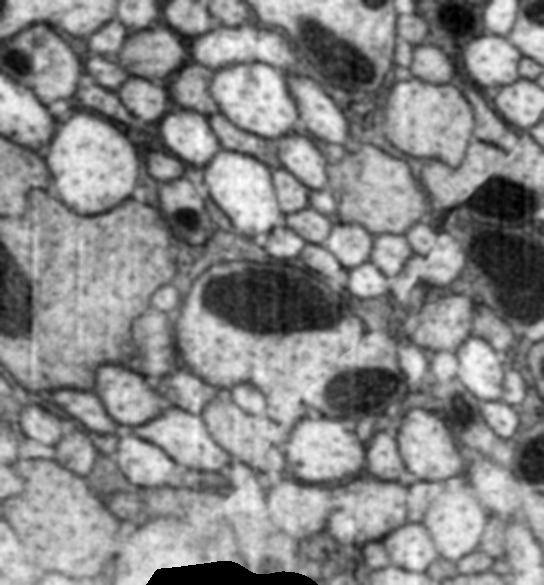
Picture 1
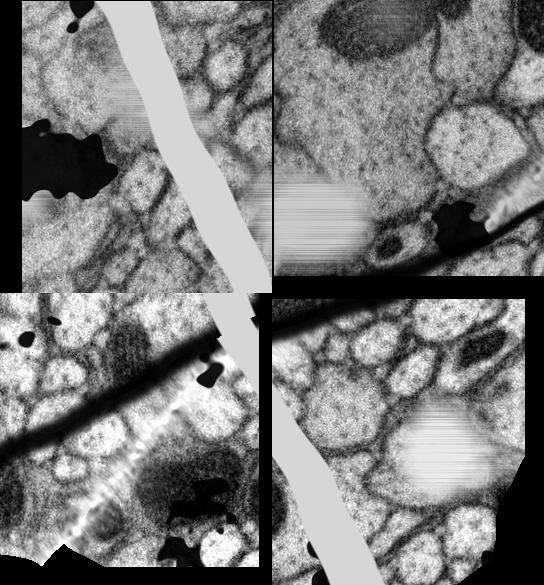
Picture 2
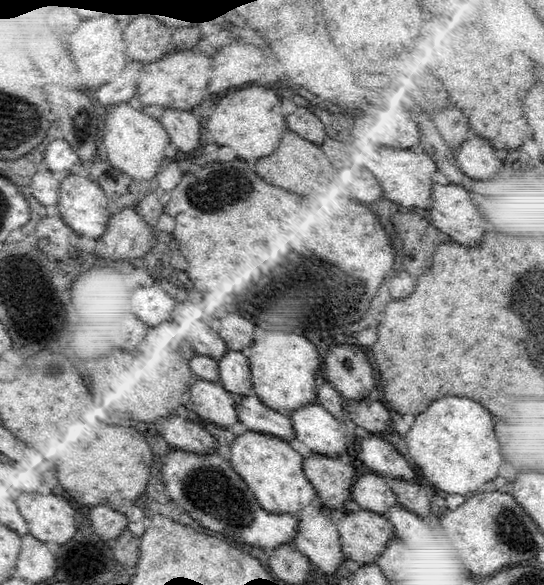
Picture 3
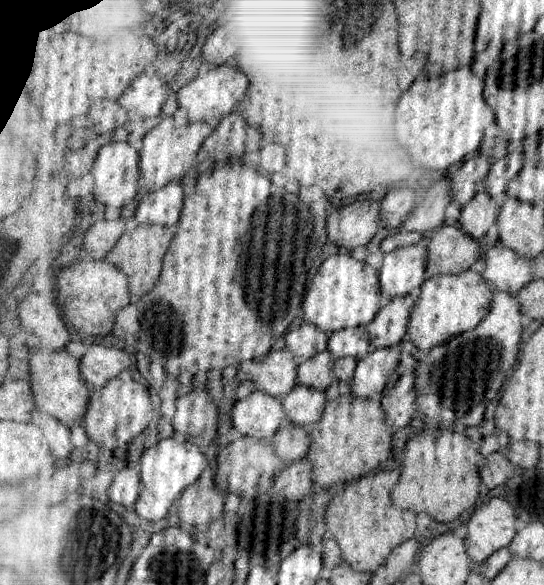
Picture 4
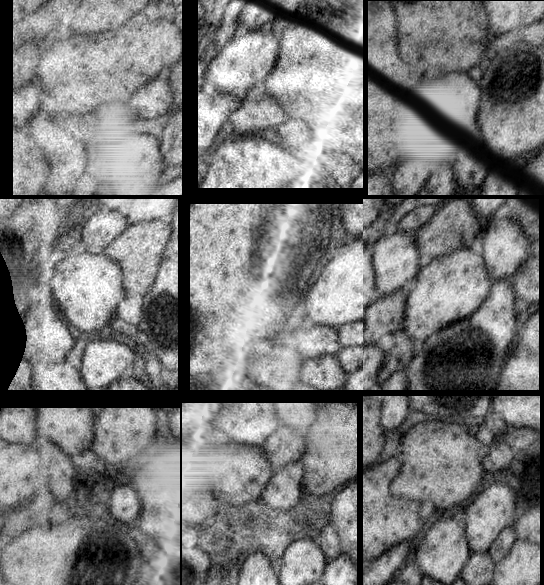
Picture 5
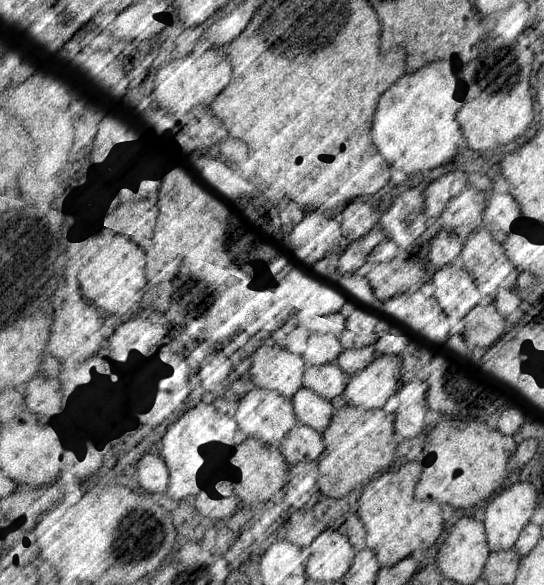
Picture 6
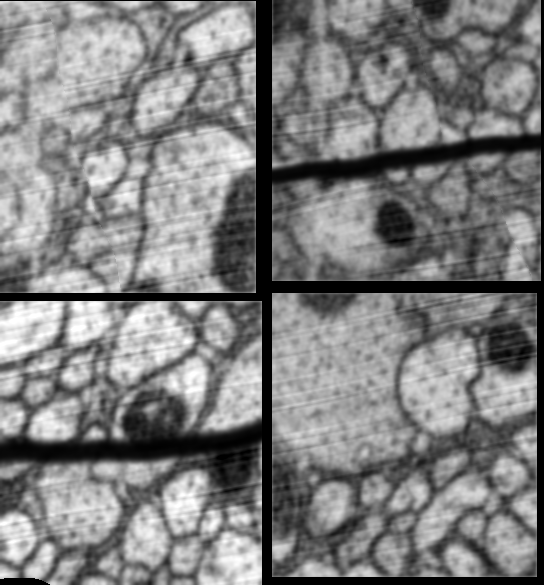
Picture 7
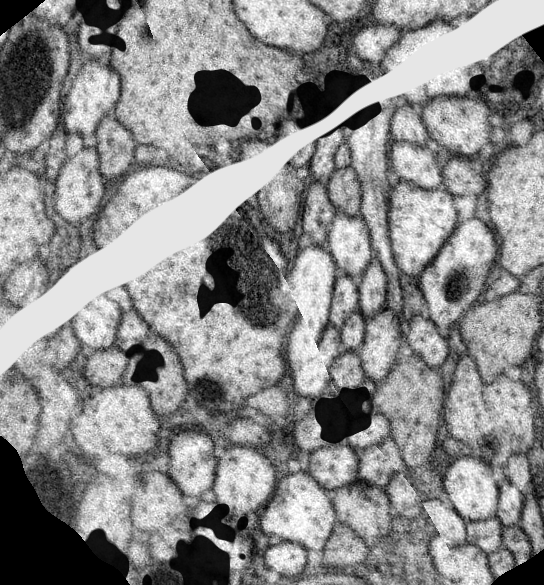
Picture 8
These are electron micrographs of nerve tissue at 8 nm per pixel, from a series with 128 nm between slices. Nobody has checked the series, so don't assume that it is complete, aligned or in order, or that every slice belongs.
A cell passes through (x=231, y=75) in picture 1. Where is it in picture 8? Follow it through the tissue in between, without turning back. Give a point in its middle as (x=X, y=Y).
(x=423, y=217)

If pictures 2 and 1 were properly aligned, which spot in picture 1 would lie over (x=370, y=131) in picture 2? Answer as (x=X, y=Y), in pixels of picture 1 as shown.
(x=92, y=267)

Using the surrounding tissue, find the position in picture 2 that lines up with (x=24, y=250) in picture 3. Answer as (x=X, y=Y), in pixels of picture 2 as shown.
(x=141, y=483)

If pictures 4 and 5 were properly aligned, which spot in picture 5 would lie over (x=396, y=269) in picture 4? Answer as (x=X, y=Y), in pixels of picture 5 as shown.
(x=403, y=248)

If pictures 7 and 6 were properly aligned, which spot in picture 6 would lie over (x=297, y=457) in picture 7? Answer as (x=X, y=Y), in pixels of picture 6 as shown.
(x=278, y=188)

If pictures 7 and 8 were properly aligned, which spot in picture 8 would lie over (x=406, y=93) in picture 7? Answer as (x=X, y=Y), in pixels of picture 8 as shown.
(x=225, y=468)

